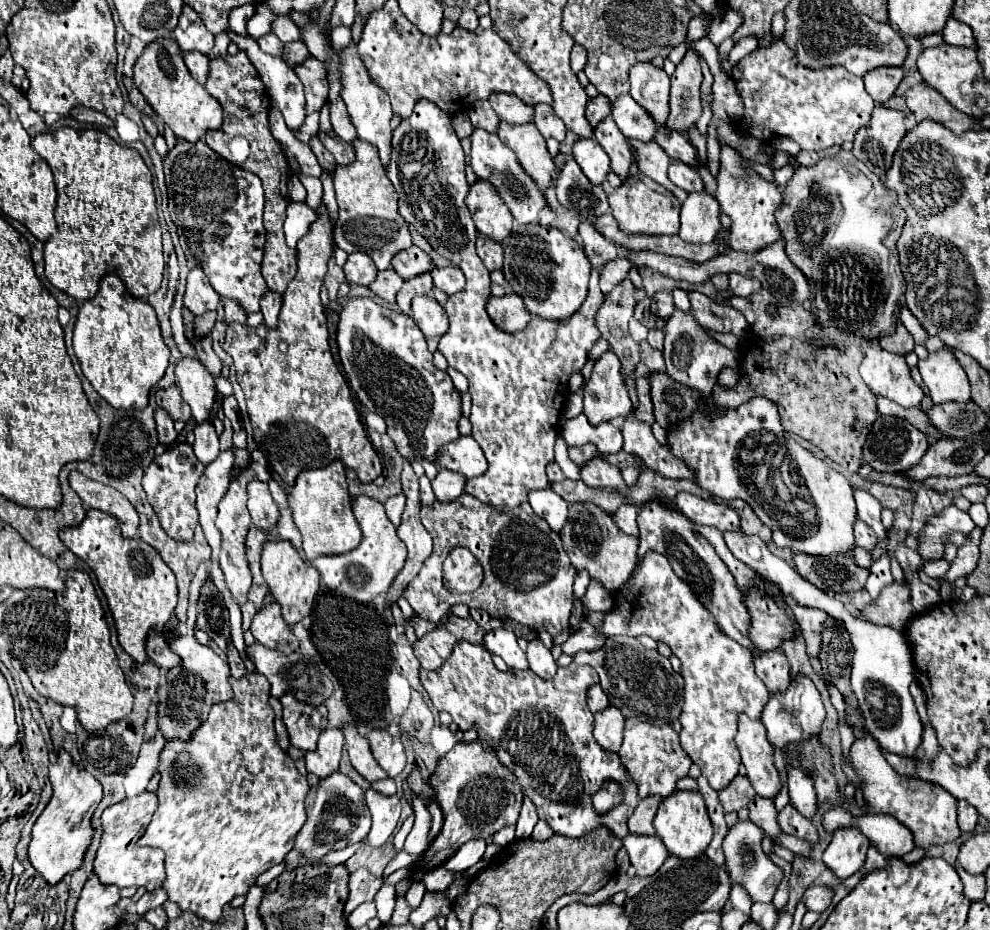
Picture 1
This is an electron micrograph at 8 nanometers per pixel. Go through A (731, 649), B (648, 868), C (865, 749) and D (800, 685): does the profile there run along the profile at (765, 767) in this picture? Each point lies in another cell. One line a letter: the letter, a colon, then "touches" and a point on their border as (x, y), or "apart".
A: touches (736, 731)
B: apart
C: apart
D: touches (766, 733)

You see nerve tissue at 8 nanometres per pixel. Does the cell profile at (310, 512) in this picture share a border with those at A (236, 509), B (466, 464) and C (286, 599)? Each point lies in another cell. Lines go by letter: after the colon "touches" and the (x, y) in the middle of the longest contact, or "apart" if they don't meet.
A: apart
B: apart
C: touches (302, 554)

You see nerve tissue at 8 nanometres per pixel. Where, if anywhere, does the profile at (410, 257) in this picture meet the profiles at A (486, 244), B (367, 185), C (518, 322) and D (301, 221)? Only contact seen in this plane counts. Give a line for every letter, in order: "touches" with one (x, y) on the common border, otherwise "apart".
A: apart
B: touches (397, 253)
C: apart
D: apart

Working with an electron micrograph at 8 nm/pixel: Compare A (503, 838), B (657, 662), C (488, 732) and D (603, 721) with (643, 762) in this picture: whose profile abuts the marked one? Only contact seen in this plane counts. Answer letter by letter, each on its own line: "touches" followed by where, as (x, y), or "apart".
A: apart
B: touches (649, 720)
C: touches (630, 774)
D: touches (622, 735)

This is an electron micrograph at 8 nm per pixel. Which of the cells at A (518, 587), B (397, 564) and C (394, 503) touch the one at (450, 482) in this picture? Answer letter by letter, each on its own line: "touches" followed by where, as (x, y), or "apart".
A: touches (451, 500)
B: apart
C: apart

